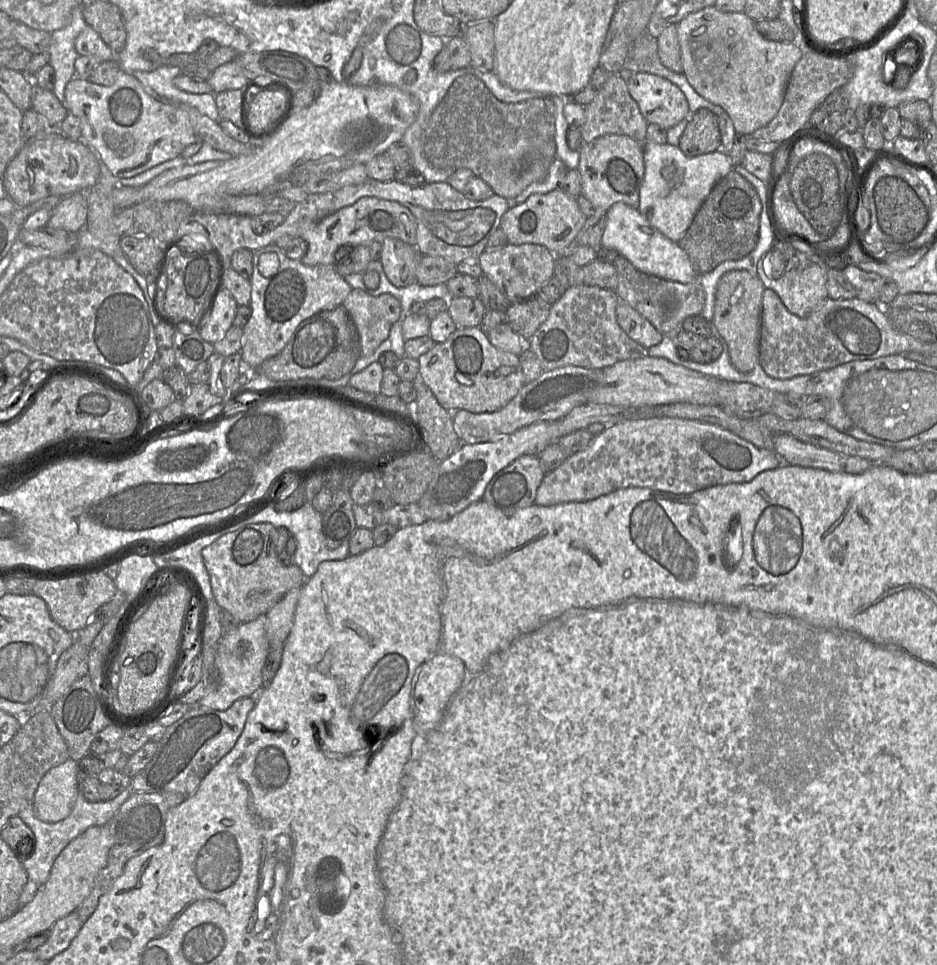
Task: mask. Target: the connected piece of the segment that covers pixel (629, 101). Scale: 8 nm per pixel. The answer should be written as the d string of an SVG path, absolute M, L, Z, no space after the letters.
M611 74L593 100L584 105L586 120L580 131L584 143L606 134L629 136L637 142L646 141L648 123L640 113L637 103L630 96L626 82L618 74Z

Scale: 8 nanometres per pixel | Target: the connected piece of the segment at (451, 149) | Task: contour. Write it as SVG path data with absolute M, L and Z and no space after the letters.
M474 68L474 72L462 73L459 77L429 115L418 114L401 141L409 150L411 166L423 175L426 183L447 182L456 170L467 168L485 181L494 194L511 202L530 184L541 181L555 158L569 169L577 169L579 150L571 150L566 142L568 123L563 115L565 97L514 90L503 84L493 71Z

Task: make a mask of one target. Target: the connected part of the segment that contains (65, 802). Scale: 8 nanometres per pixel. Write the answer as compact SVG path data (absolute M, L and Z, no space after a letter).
M69 758L51 768L41 779L32 802L38 819L55 823L72 811L79 793L78 762Z

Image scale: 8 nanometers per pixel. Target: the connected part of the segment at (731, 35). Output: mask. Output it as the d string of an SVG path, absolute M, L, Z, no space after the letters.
M708 6L699 11L690 13L677 24L677 33L680 44L683 73L690 85L705 99L721 106L730 116L735 131L738 134L751 134L759 128L766 126L777 115L783 103L786 88L795 65L803 56L801 49L793 42L774 41L762 36L755 27L755 21L745 12L723 12L715 6Z

